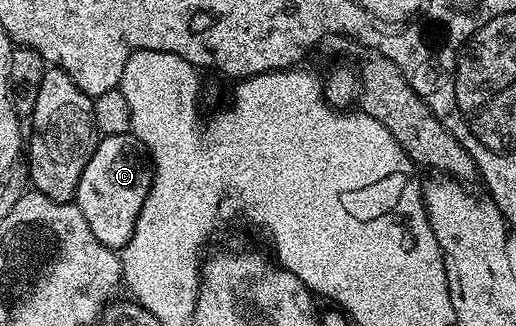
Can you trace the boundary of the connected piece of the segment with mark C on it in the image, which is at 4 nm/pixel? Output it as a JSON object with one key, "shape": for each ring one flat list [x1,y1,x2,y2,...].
{"shape":[[131,132,101,136,94,155,90,155,90,163,86,163,86,171,82,171,82,179,78,179,74,204,82,211,86,223,90,223,94,237,106,247,120,251,134,231,151,186,152,163,138,138]]}

